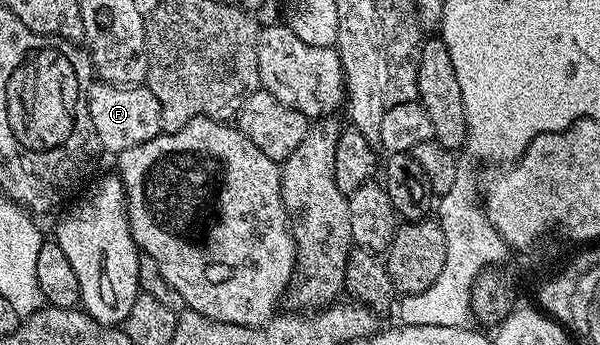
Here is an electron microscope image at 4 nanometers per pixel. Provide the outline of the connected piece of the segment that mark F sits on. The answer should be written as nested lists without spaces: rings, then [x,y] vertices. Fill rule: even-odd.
[[[93,81],[88,88],[88,107],[101,151],[108,153],[109,150],[112,156],[119,156],[126,148],[134,148],[134,144],[146,144],[146,140],[154,140],[164,130],[162,106],[147,84],[116,86],[112,82]]]

